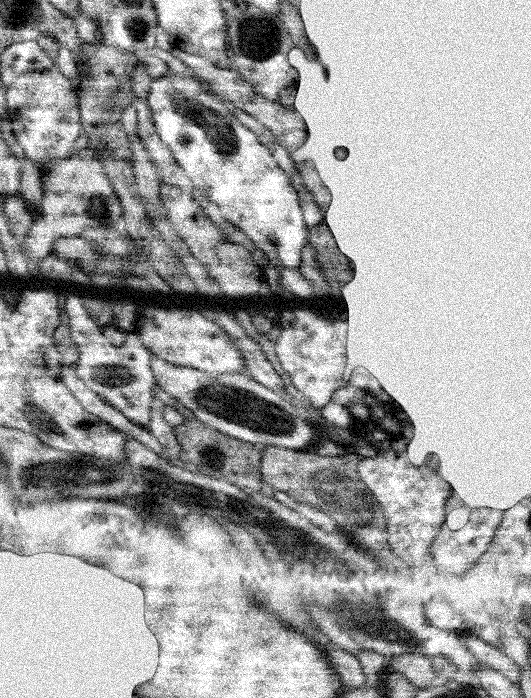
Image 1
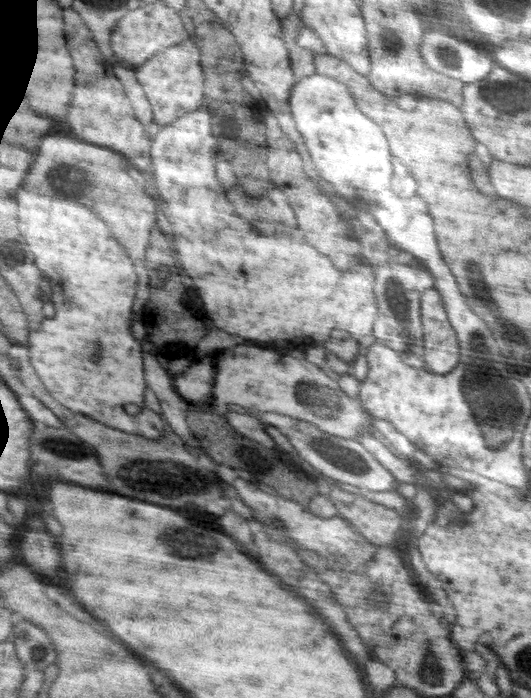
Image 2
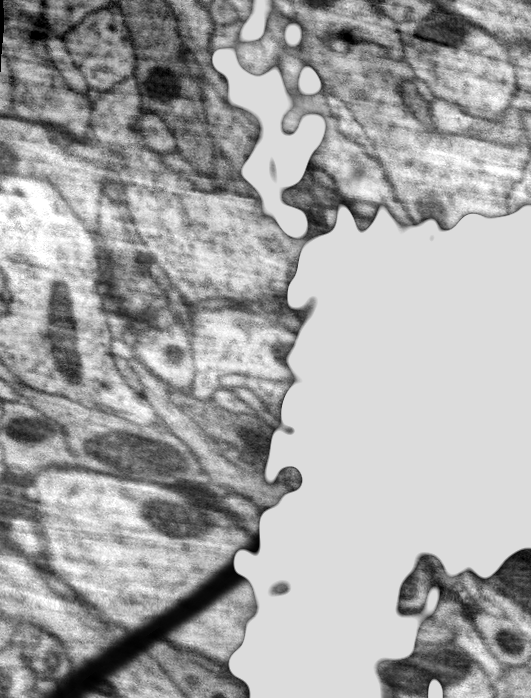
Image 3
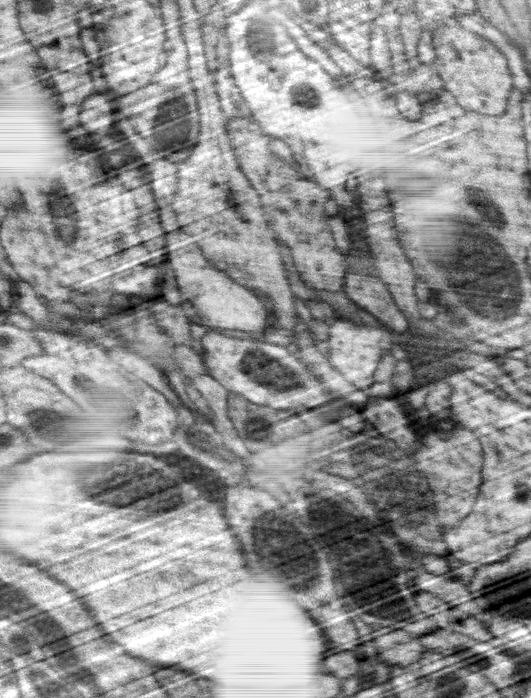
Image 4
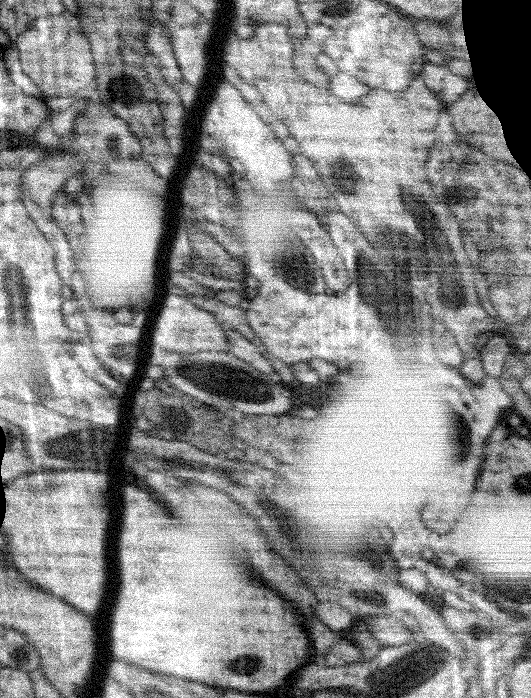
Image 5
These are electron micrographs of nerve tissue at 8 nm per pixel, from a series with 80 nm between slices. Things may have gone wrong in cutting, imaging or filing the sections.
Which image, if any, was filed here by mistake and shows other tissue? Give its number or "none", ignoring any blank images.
none

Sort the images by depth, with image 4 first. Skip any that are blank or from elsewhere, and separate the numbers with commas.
4, 1, 5, 3, 2

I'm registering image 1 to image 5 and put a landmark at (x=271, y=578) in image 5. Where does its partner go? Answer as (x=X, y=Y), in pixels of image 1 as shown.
(x=312, y=619)

